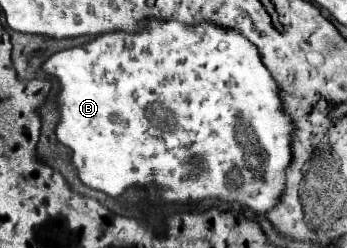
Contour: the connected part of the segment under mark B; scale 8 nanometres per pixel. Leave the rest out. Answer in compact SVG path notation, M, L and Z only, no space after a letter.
M151 18L141 24L139 34L125 34L125 32L101 34L89 44L83 44L83 46L77 46L71 50L61 50L51 55L44 62L42 68L47 74L55 76L61 84L61 90L59 90L61 122L59 122L55 134L57 134L57 140L69 148L71 162L77 168L79 178L85 186L101 190L113 198L121 196L131 186L147 186L153 204L162 204L162 206L167 203L198 204L203 198L213 198L213 200L227 204L239 202L245 210L263 214L263 216L279 200L281 190L283 190L283 180L285 180L285 168L291 164L289 142L291 142L293 124L289 122L289 116L285 116L281 110L279 88L277 88L275 80L271 78L269 70L263 66L257 48L249 40L245 40L239 32L235 32L235 30L225 32L223 28L219 28L215 24L187 26L181 22L165 22L165 20Z

